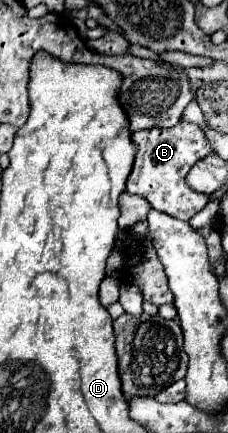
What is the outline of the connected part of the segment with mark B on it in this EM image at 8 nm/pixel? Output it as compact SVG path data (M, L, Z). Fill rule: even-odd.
M180 120L180 124L168 130L166 128L140 130L132 134L132 142L138 146L138 152L136 152L134 166L126 184L128 194L144 196L152 204L154 210L160 210L164 214L170 214L186 222L206 206L208 196L192 192L192 188L184 184L184 176L190 172L192 164L212 154L212 148L208 148L208 140L204 132L196 124Z

